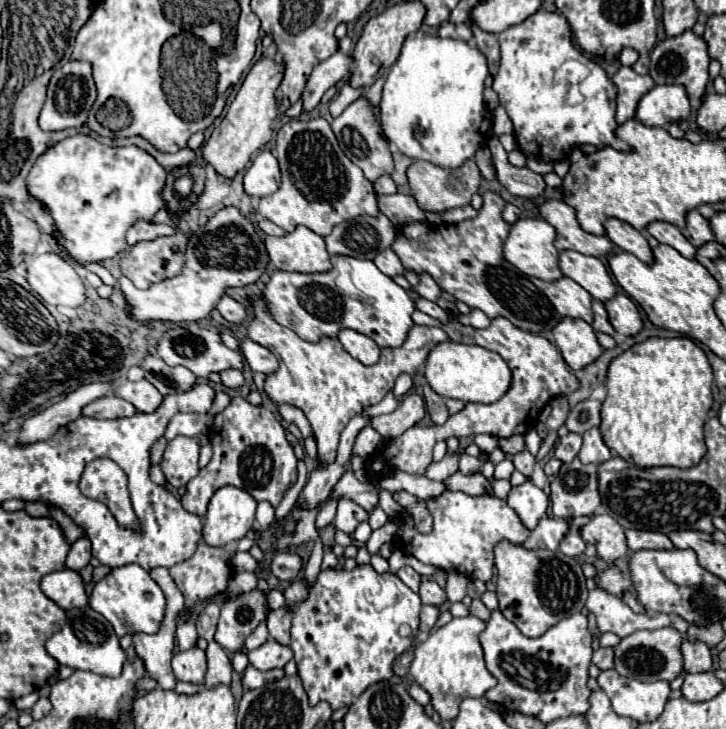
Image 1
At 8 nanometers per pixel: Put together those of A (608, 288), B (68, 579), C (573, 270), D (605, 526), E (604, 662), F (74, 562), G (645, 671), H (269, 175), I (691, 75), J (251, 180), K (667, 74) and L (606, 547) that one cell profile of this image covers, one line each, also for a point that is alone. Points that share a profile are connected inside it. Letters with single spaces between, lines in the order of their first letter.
A C
B
D L
E
F
G
H J
I K

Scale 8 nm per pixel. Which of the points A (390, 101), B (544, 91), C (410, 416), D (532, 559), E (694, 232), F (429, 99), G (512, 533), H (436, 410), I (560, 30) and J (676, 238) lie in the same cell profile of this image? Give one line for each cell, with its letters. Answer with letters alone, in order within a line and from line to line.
A F
B I
C
D
E
G
H
J

